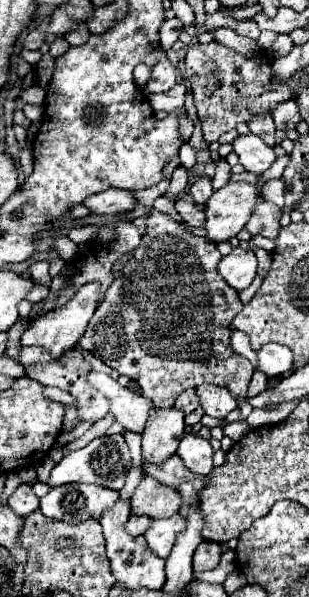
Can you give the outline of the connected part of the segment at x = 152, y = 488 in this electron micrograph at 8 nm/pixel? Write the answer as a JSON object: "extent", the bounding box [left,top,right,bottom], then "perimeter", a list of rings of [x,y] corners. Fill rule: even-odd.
{"extent":[131,477,181,519],"perimeter":[[[143,477],[135,495],[131,497],[131,513],[147,515],[151,519],[165,519],[179,511],[181,495],[177,489],[157,481],[155,477]]]}

